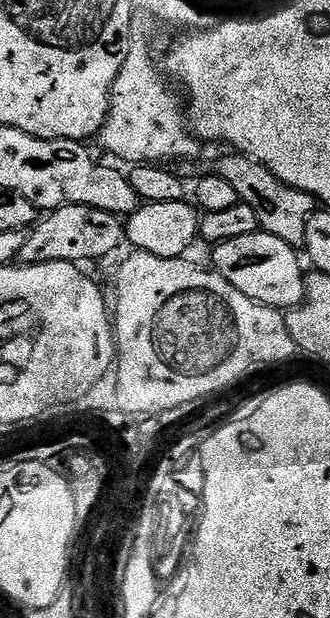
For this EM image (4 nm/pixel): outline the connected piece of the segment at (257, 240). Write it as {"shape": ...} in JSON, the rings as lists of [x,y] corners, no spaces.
{"shape":[[[257,232],[250,236],[237,236],[235,240],[215,243],[211,265],[238,292],[250,300],[287,312],[304,301],[305,267],[300,267],[301,255],[286,240]]]}

